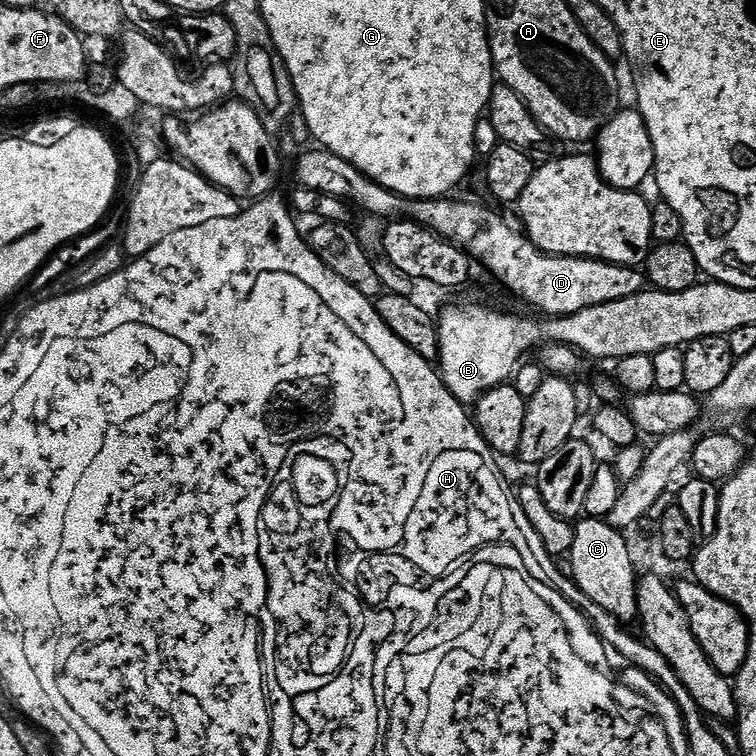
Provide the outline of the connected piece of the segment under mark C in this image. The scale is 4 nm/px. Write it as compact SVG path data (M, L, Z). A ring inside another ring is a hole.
M584 518L575 525L574 546L570 553L572 570L570 576L575 580L582 594L602 606L621 622L635 621L636 586L638 573L633 566L628 549L630 540L621 529L609 524L604 518Z

